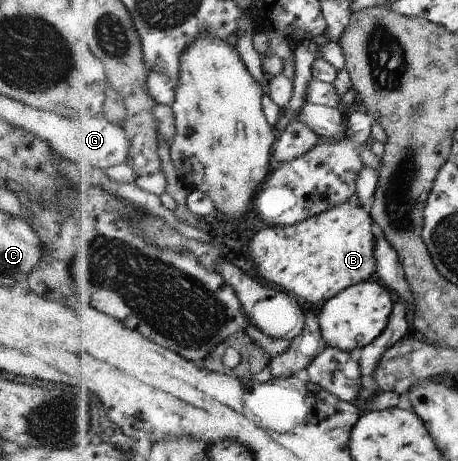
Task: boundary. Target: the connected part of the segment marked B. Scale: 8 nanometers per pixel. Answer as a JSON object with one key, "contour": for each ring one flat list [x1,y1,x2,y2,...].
{"contour":[[357,196,293,226,267,227,251,242,251,256,267,280,284,286,307,307,321,308,345,288,375,272,375,234,370,212]]}

